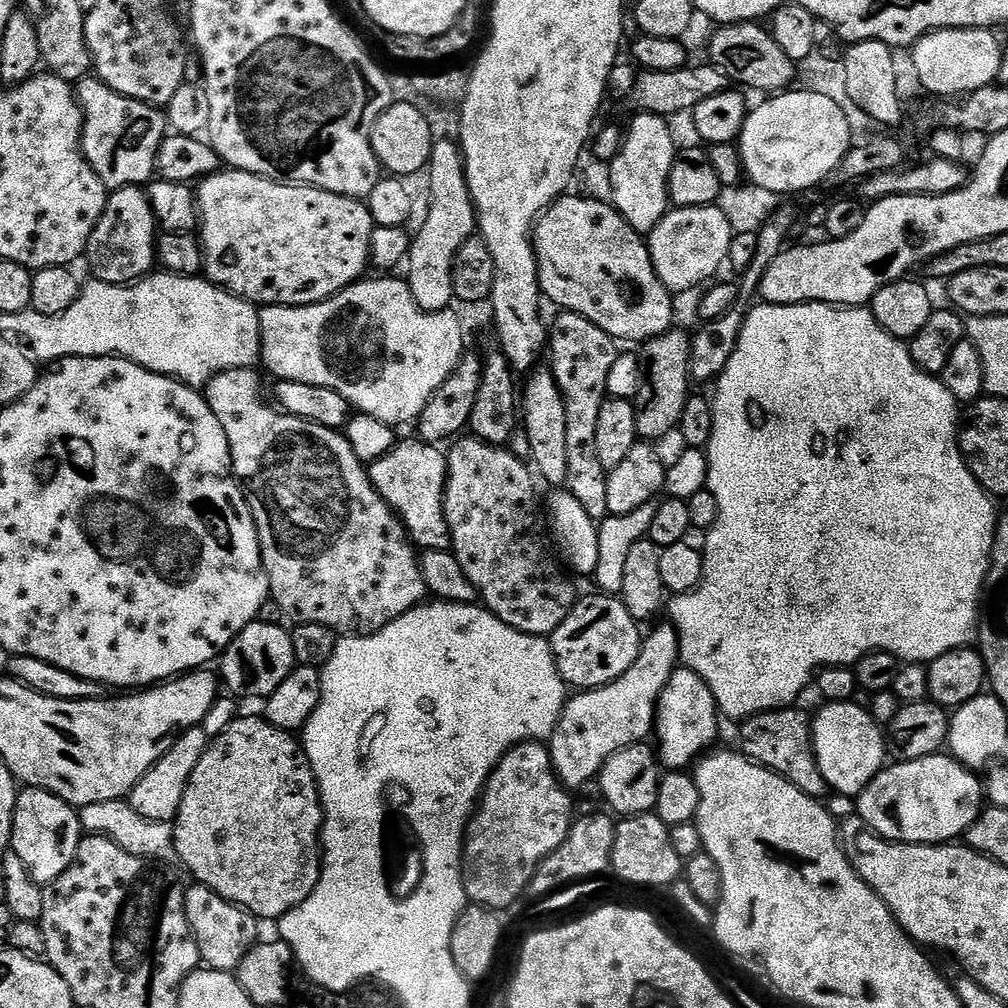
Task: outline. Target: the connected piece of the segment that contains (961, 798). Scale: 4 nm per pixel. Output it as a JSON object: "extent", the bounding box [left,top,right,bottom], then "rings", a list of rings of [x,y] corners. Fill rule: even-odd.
{"extent":[855,754,986,844],"rings":[[[937,754],[934,756],[927,756],[926,758],[918,758],[917,760],[900,760],[896,765],[885,767],[883,772],[877,774],[870,782],[870,786],[866,786],[866,790],[860,793],[858,799],[855,801],[856,811],[859,819],[876,835],[884,837],[886,840],[899,842],[901,844],[947,844],[949,842],[956,842],[961,839],[974,826],[976,820],[980,819],[981,813],[986,808],[986,793],[984,786],[979,776],[973,769],[967,768],[965,764],[961,764],[955,756],[951,754]]]}

